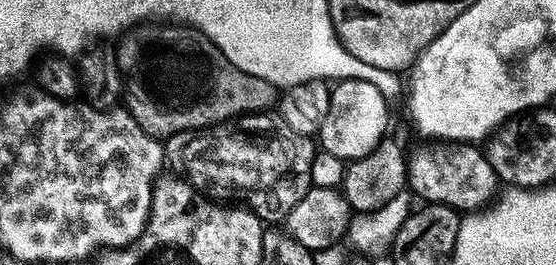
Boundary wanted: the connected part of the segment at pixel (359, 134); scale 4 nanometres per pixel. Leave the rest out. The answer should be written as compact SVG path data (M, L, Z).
M360 77L340 80L329 92L327 117L323 117L319 132L320 150L335 153L335 157L346 161L367 157L367 153L386 138L388 123L389 107L385 104L385 95L371 80Z

